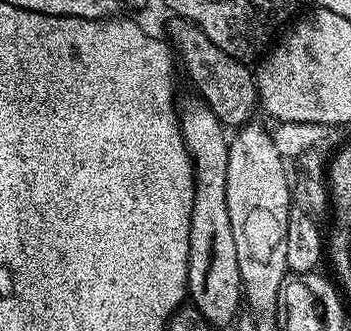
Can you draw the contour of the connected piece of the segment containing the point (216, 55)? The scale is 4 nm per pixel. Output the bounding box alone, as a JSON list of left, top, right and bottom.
[167,17,259,129]

